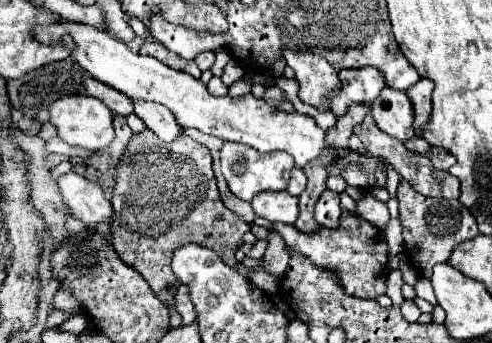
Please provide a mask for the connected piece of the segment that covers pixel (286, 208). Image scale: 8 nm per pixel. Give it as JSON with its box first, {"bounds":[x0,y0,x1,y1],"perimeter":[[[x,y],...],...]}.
{"bounds":[253,190,299,224],"perimeter":[[[287,190],[281,192],[261,192],[253,198],[253,210],[257,216],[269,222],[295,224],[299,216],[299,198],[289,196]]]}

